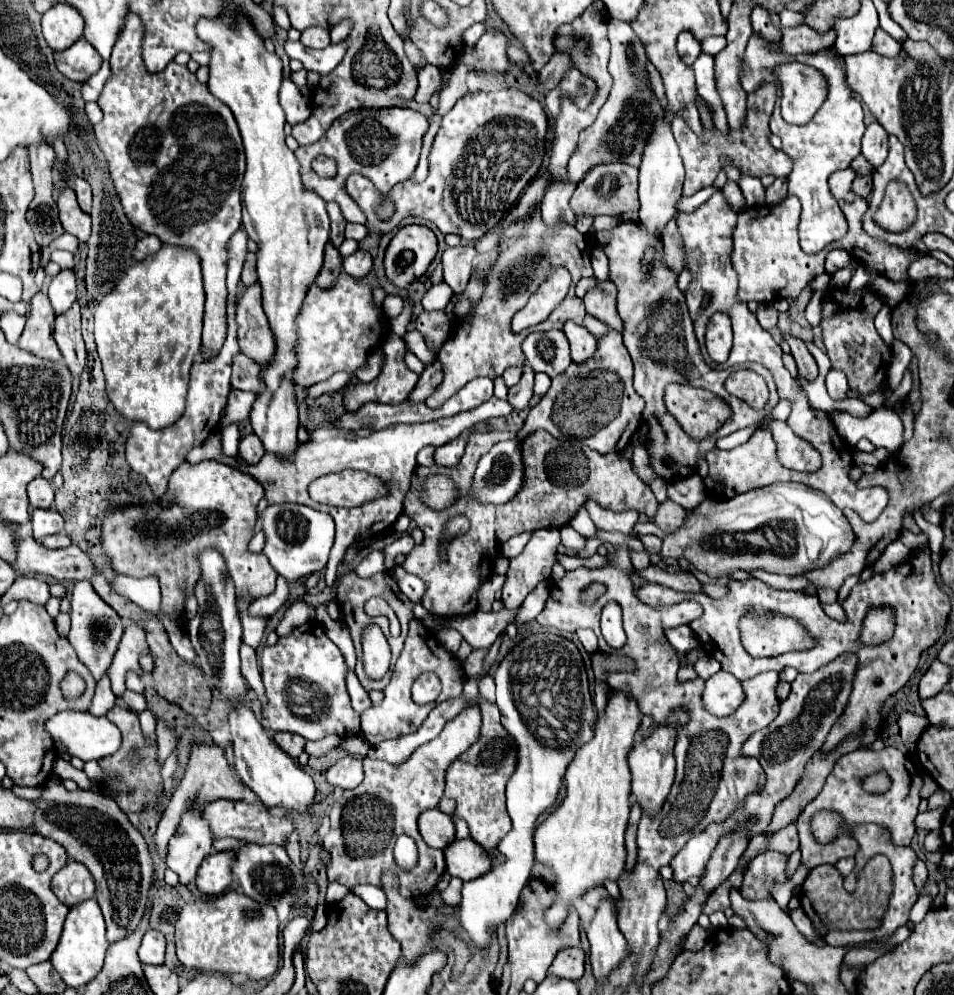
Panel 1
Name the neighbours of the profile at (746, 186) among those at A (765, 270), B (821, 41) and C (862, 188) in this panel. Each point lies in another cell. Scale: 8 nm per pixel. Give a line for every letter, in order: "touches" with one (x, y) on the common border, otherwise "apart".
A: touches (756, 206)
B: apart
C: apart

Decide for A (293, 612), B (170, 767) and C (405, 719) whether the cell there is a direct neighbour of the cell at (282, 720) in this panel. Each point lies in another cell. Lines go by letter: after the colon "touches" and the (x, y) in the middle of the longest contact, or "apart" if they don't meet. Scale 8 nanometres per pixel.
A: touches (296, 628)
B: apart
C: touches (360, 725)

